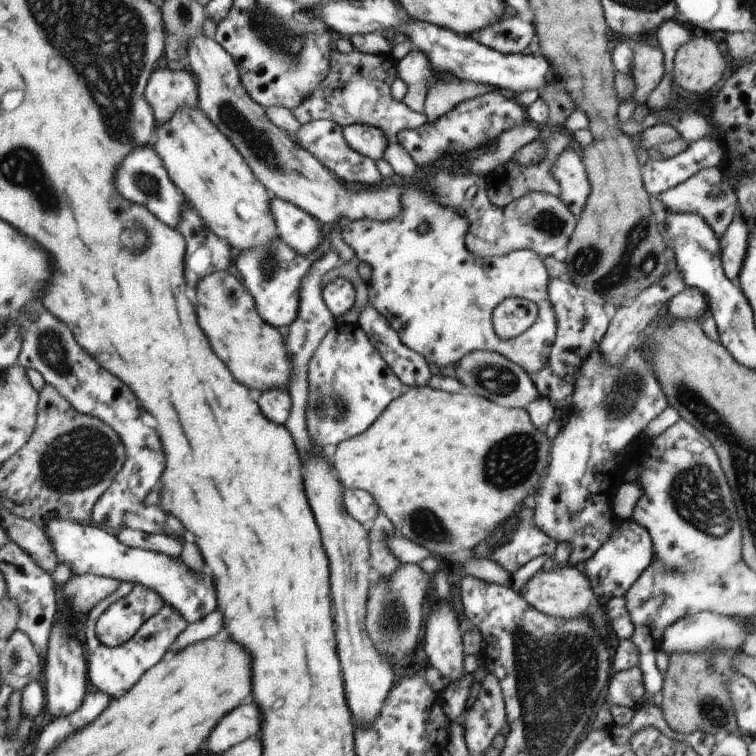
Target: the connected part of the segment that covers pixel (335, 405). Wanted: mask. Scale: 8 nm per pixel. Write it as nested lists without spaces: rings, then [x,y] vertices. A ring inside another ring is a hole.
[[[356,323],[336,324],[329,330],[307,372],[310,437],[331,450],[367,430],[406,389]]]

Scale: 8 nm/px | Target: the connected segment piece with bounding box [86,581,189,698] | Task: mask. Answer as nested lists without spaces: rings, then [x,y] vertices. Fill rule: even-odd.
[[[123,581],[121,587],[111,596],[104,598],[88,616],[86,620],[87,644],[88,644],[88,680],[100,692],[105,692],[113,698],[121,698],[129,690],[132,690],[144,678],[149,670],[160,664],[164,659],[171,655],[173,644],[180,639],[180,636],[188,628],[189,622],[171,605],[167,604],[158,614],[148,619],[139,633],[126,644],[119,647],[109,647],[101,642],[97,637],[97,622],[99,618],[117,603],[120,599],[130,596],[135,584],[130,581]]]

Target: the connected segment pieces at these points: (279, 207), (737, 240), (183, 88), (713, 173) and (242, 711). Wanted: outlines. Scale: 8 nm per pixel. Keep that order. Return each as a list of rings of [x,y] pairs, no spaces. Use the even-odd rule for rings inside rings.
[[[272,198],[272,212],[286,244],[302,256],[314,254],[324,242],[322,224],[294,203]]]
[[[741,216],[733,218],[733,224],[729,224],[729,232],[725,232],[725,236],[721,236],[721,256],[725,256],[723,260],[723,270],[729,281],[737,282],[743,264],[743,256],[745,256],[745,248],[747,248],[747,224]]]
[[[162,62],[149,80],[146,100],[155,112],[157,126],[168,124],[179,110],[198,108],[196,78],[191,72],[173,72]]]
[[[703,168],[689,176],[684,182],[661,192],[655,198],[663,205],[667,213],[688,213],[699,216],[717,236],[721,236],[727,228],[727,224],[733,218],[733,212],[737,208],[735,192],[727,184],[724,172],[719,172],[719,168]]]
[[[253,702],[241,704],[241,708],[233,710],[219,722],[205,742],[204,749],[213,754],[223,755],[236,745],[252,738],[253,734],[257,736],[259,730],[261,730],[259,708]]]

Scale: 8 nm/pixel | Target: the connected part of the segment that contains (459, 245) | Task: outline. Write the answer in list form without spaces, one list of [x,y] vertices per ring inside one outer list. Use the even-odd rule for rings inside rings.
[[[407,186],[403,196],[404,211],[401,215],[386,222],[369,221],[366,219],[347,222],[341,228],[341,235],[346,244],[348,244],[353,250],[357,259],[360,262],[368,264],[371,276],[369,280],[364,283],[367,286],[367,304],[372,307],[380,316],[383,316],[387,320],[387,323],[393,331],[397,334],[401,343],[410,350],[413,350],[416,354],[419,354],[434,370],[446,367],[455,368],[460,363],[460,359],[464,355],[468,355],[472,351],[486,351],[489,353],[496,353],[503,356],[506,360],[517,364],[527,375],[536,374],[547,363],[547,359],[550,353],[551,344],[553,344],[553,338],[555,338],[555,314],[553,314],[553,308],[551,308],[551,300],[547,298],[547,268],[543,264],[543,258],[539,257],[535,252],[528,249],[520,249],[517,251],[509,252],[505,255],[495,257],[475,257],[472,253],[469,253],[467,246],[464,245],[464,236],[467,232],[467,221],[452,209],[444,208],[444,204],[436,200],[436,197],[432,196],[432,193],[427,193],[422,190],[421,186]],[[420,224],[427,224],[427,232],[419,232]],[[509,297],[523,297],[527,298],[530,302],[533,302],[536,307],[536,320],[532,326],[529,326],[526,331],[513,339],[500,340],[499,336],[493,328],[492,312],[505,298]]]

